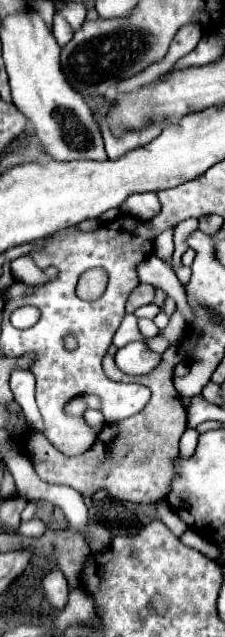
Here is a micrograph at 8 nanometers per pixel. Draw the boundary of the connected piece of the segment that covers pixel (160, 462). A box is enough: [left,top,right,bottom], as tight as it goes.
[29,346,187,503]

